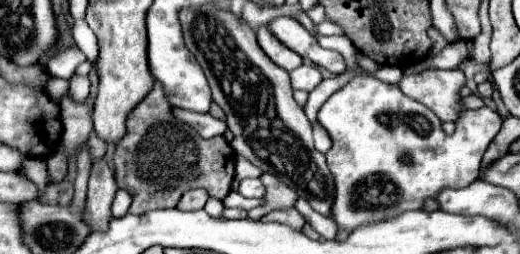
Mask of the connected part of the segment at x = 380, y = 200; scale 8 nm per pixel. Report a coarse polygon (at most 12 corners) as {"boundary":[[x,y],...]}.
{"boundary":[[358,76],[320,108],[332,218],[418,210],[480,174],[502,126],[448,136],[398,86]]}

